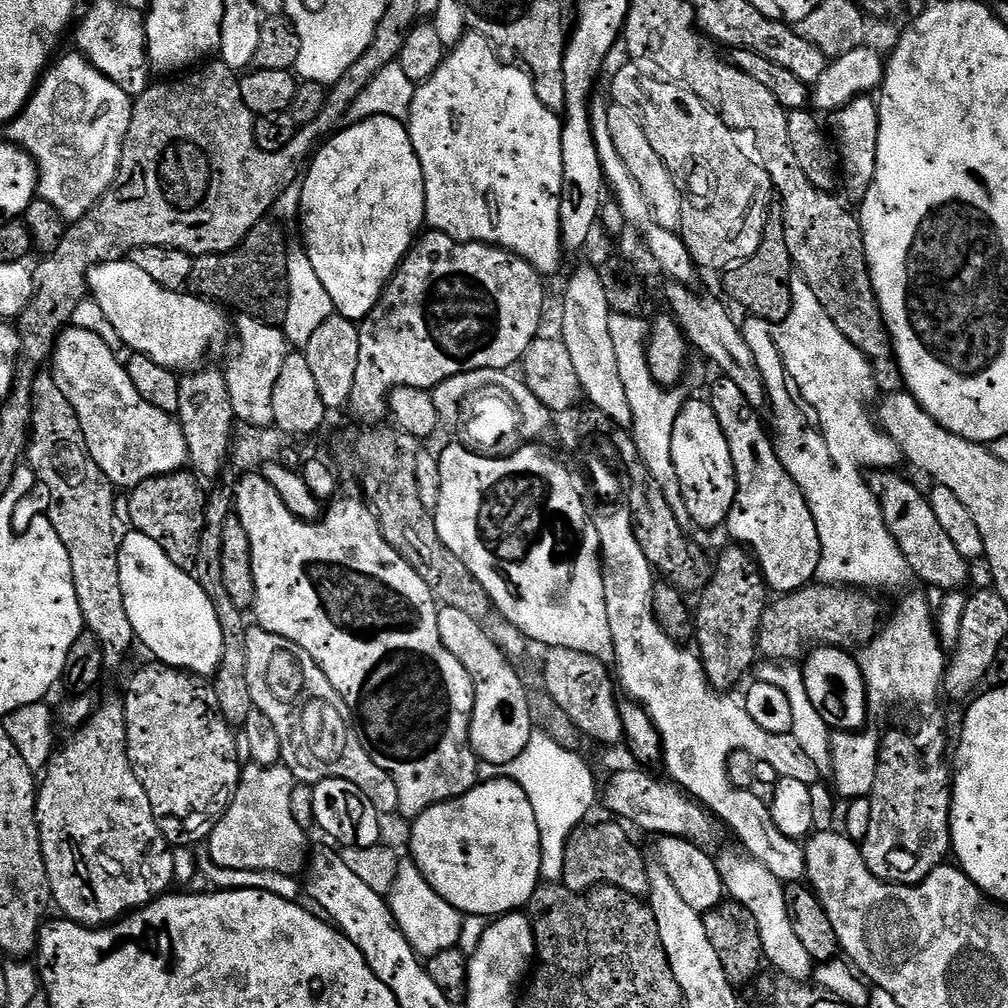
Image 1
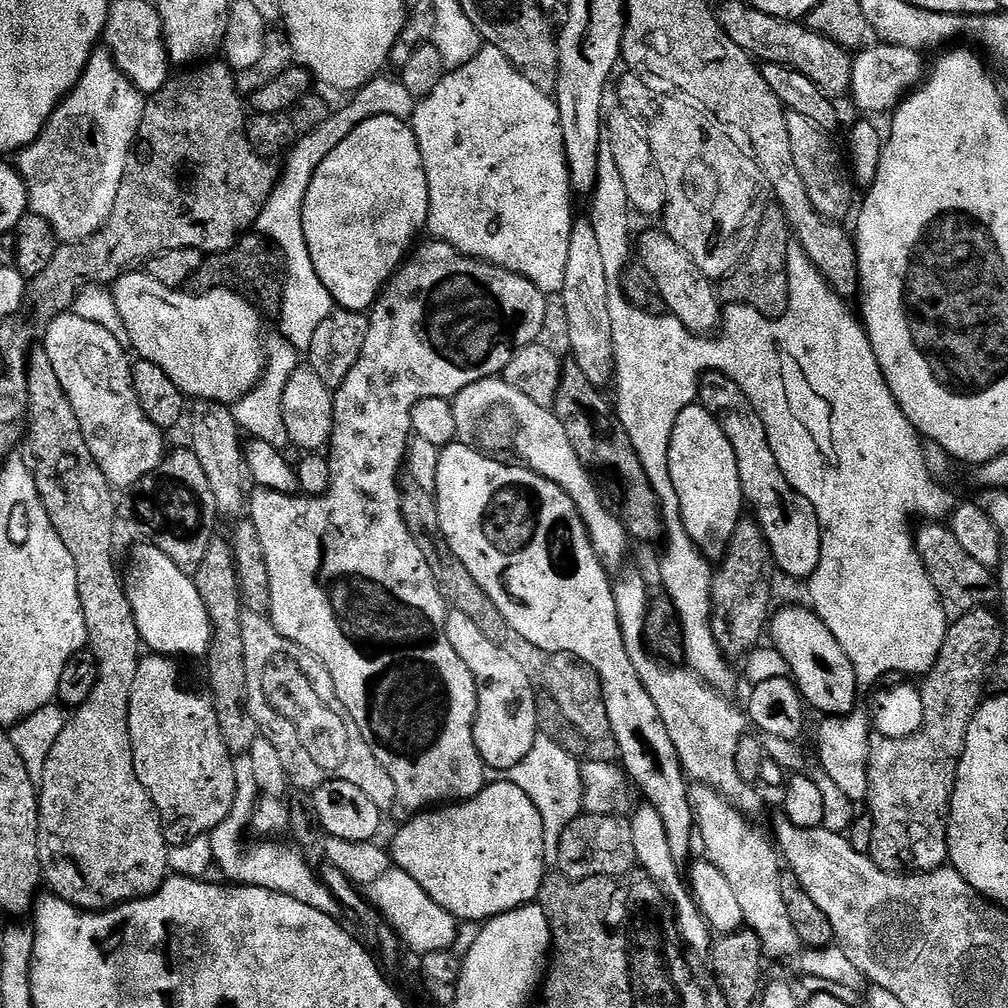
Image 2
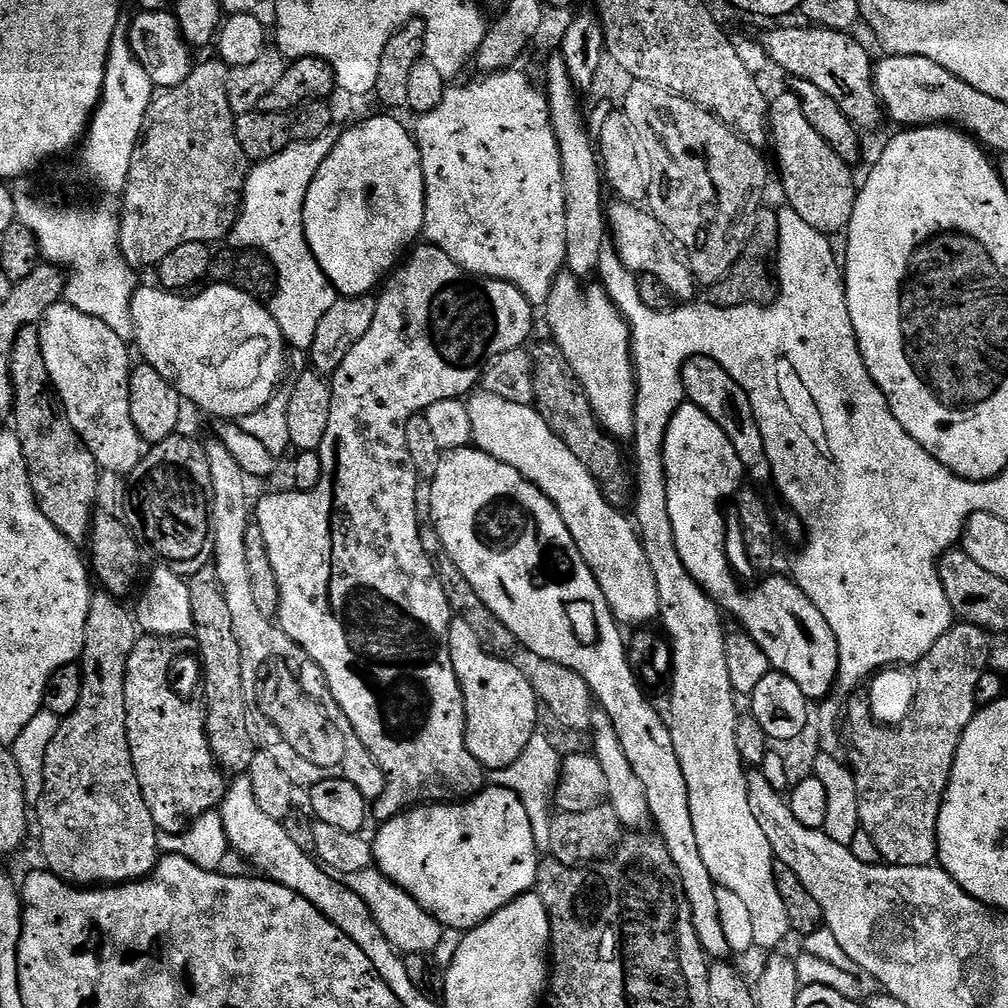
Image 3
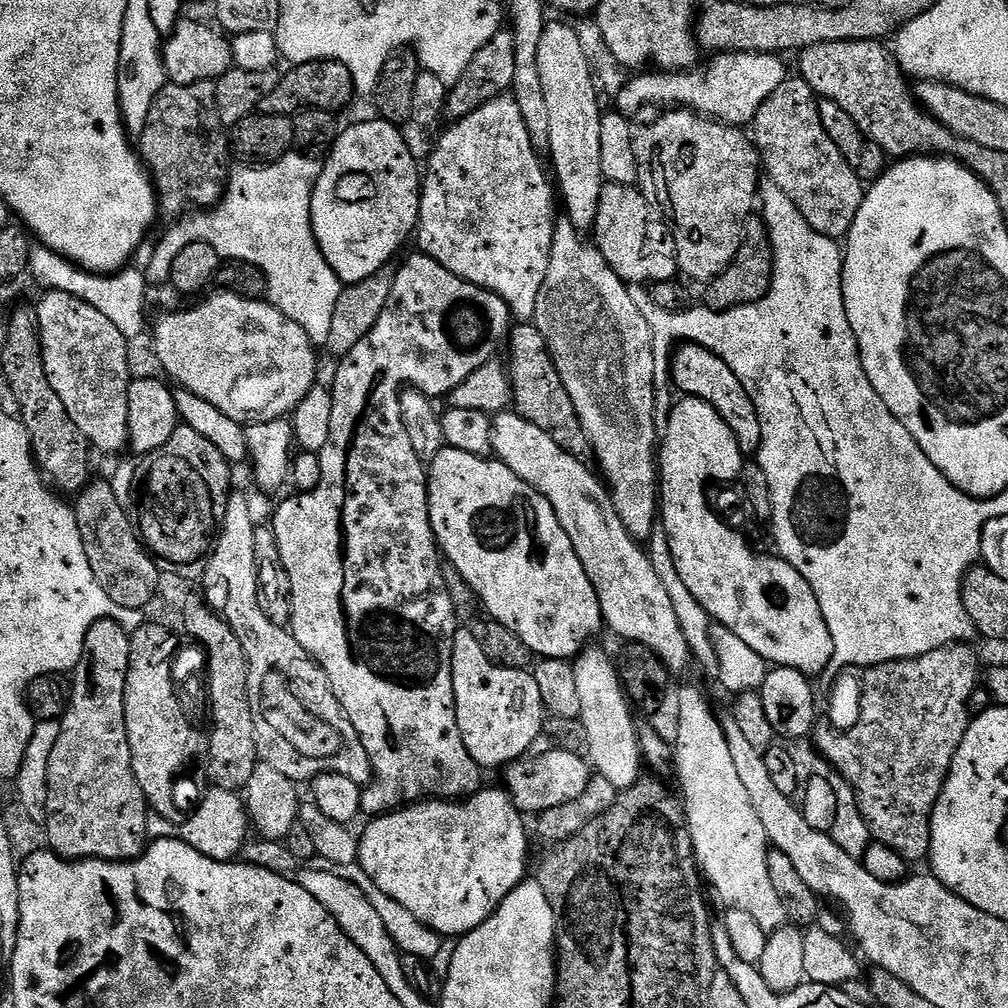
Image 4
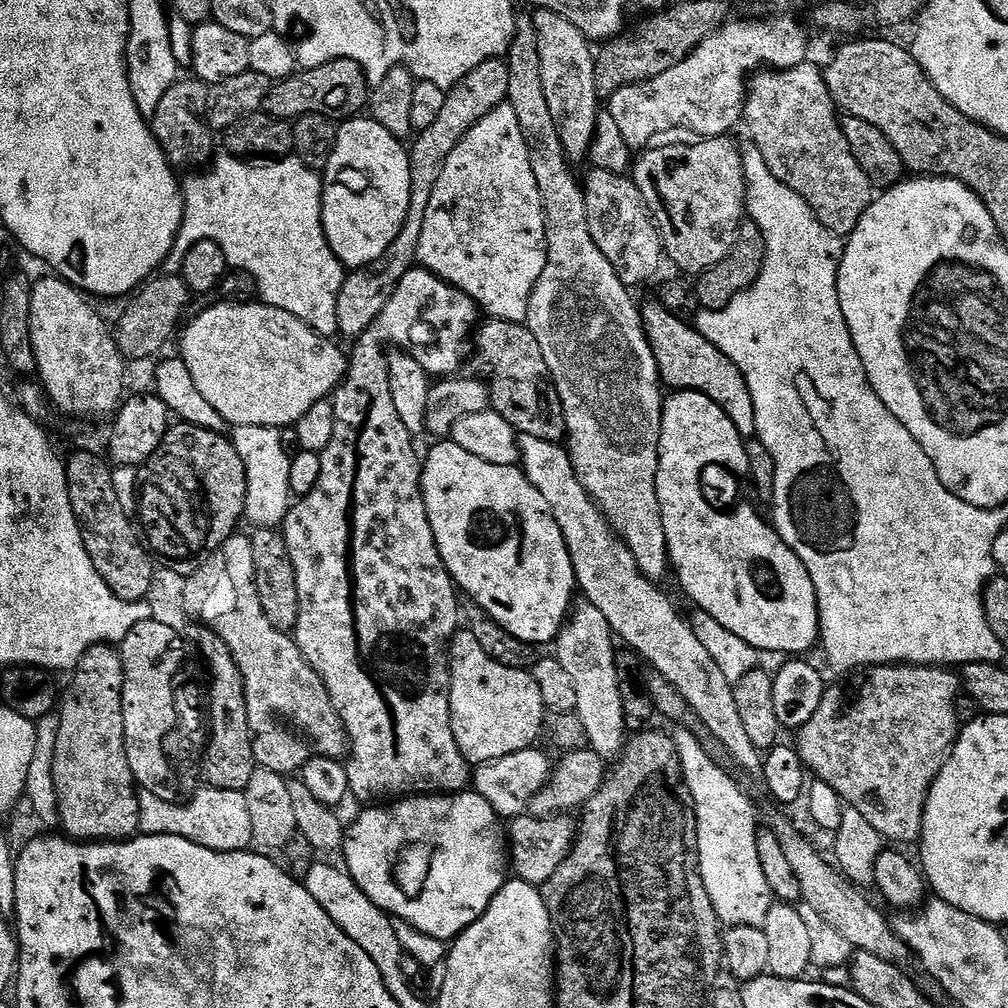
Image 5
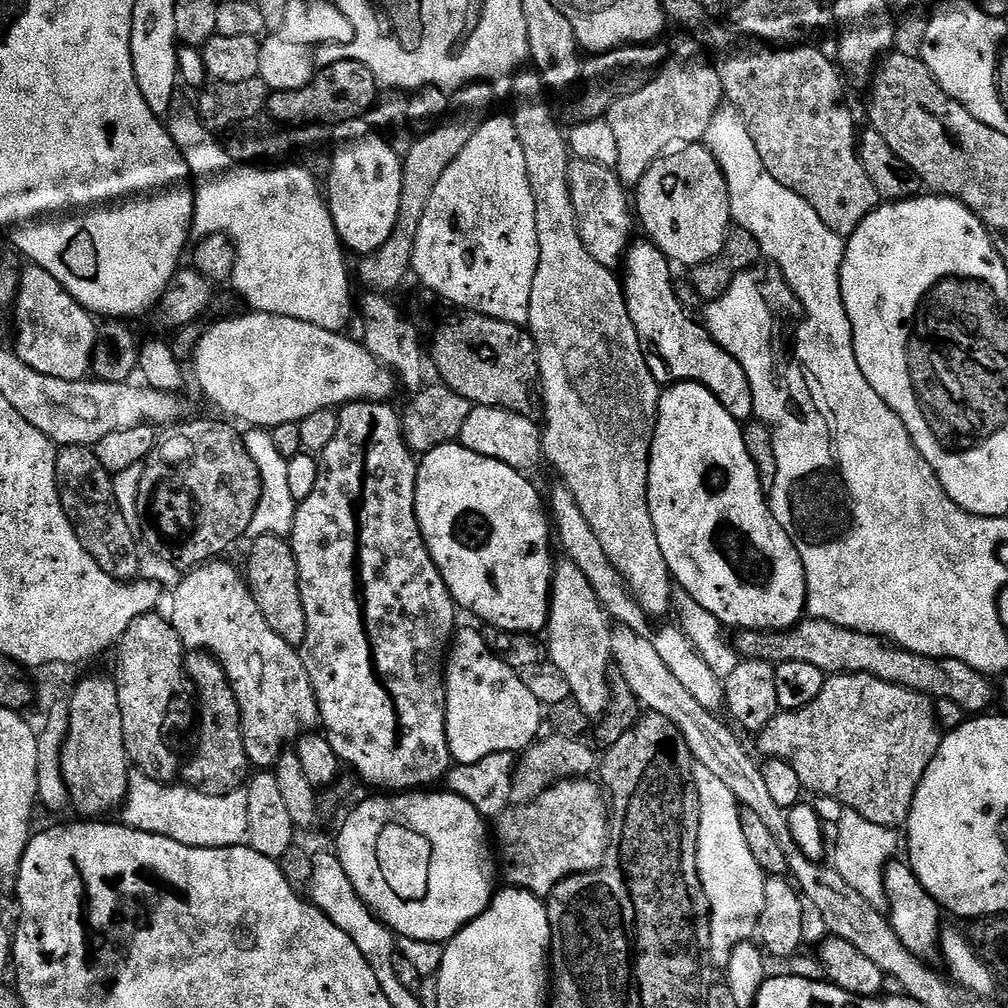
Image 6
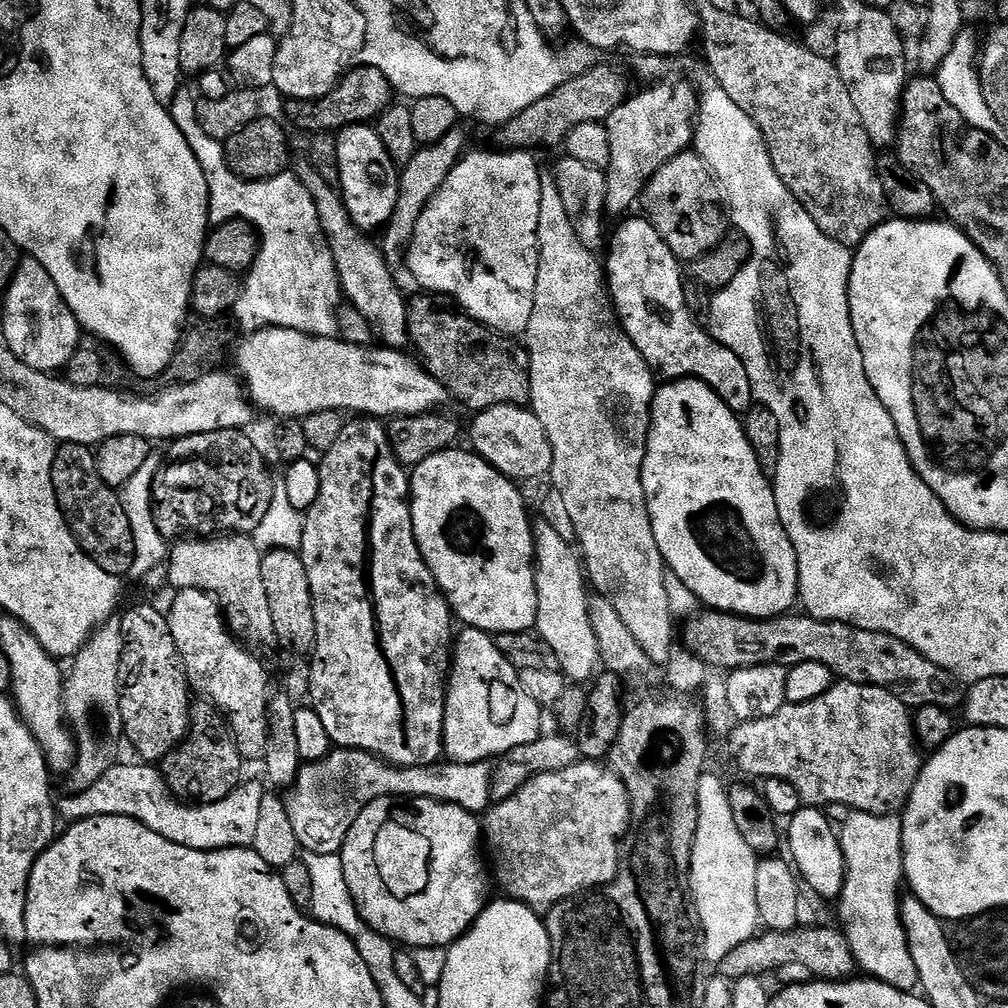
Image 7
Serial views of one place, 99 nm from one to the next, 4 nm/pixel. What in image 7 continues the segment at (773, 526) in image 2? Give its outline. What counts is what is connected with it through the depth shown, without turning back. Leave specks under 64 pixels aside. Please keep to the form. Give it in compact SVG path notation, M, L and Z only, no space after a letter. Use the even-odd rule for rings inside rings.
M624 218L617 223L620 225L613 236L611 233L606 248L608 291L612 294L612 305L616 307L624 333L638 347L659 379L668 382L698 379L713 388L732 412L747 413L753 407L754 397L742 360L717 342L705 327L703 330L703 325L687 308L681 261L677 260L670 246L666 246L662 234L658 234L647 218L632 219Z

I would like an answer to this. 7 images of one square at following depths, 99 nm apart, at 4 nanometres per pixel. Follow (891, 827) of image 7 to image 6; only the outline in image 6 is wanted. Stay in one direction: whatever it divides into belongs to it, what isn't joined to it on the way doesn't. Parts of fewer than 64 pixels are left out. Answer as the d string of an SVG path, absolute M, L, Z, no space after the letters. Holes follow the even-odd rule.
M844 811L840 824L835 825L836 832L836 861L834 867L866 902L870 902L875 908L885 907L887 896L886 886L884 885L884 872L888 865L897 859L896 851L901 851L902 840L898 835L897 829L878 826L857 812Z

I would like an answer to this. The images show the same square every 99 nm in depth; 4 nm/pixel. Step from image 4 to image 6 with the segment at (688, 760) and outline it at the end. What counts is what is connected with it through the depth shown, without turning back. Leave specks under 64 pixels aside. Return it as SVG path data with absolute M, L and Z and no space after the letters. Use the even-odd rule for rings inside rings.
M697 767L696 789L700 799L698 826L698 874L706 890L712 911L711 963L726 966L739 944L751 941L757 935L762 910L766 906L766 877L750 854L746 830L738 798L710 770Z

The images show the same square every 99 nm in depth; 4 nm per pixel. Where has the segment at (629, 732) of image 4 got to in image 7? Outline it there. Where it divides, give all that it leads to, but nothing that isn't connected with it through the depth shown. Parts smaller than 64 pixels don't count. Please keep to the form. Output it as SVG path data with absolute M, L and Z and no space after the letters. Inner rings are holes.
M542 518L533 523L532 537L538 590L538 618L534 631L544 639L546 646L550 646L550 650L554 650L554 654L558 654L560 671L569 681L591 681L601 663L598 638L594 638L594 626L590 626L590 585L581 553Z

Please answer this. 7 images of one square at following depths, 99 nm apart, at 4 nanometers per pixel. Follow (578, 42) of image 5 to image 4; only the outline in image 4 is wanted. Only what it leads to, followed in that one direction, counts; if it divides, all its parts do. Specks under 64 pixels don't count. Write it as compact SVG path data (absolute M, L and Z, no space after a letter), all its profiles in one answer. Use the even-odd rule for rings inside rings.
M545 23L538 47L538 73L550 118L546 152L552 155L554 184L563 204L563 215L584 234L587 228L588 231L595 229L598 198L606 183L602 174L602 107L596 101L596 84L592 81L588 52L570 25Z

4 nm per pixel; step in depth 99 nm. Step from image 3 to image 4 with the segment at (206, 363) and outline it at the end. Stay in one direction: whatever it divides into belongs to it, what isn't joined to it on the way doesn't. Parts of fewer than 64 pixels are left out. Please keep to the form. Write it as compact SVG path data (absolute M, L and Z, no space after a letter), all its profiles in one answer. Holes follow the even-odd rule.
M221 291L219 295L210 297L205 304L200 304L197 308L188 308L185 312L172 312L169 316L164 316L157 322L156 360L164 367L165 374L163 373L163 375L169 381L177 380L175 383L179 387L190 389L194 394L198 394L198 398L206 398L206 402L210 402L210 406L218 406L218 410L222 410L222 414L234 418L237 422L245 426L257 424L258 422L285 419L285 417L296 409L298 402L302 402L302 398L306 398L306 394L310 394L310 390L317 387L317 345L313 344L311 338L306 334L306 330L302 330L302 326L298 326L298 322L290 322L290 318L286 318L286 314L279 312L272 304L264 300L247 300L241 296L235 296L232 292Z

